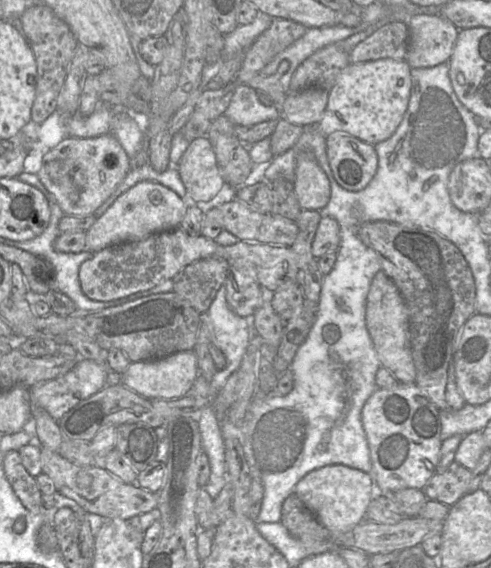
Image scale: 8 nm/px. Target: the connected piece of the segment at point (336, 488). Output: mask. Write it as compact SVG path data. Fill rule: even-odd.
M342 464L327 465L306 474L295 486L293 493L299 497L331 535L349 531L366 518L367 508L374 496L372 475Z

